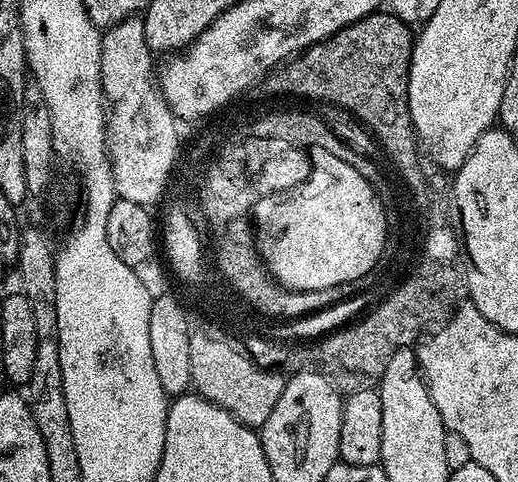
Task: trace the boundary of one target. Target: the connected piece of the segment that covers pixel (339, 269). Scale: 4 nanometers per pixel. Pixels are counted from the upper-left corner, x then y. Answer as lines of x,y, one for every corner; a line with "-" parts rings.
323,146
312,147
311,172
299,186
279,193
265,195
255,201
253,229
255,247
268,272
274,272
299,289
331,292
335,285
358,283
374,271
386,242
386,214
377,192
349,164

